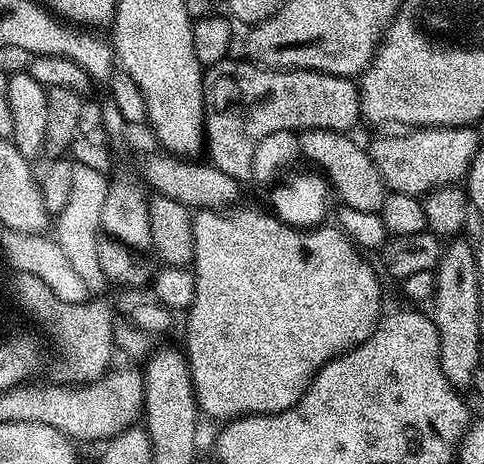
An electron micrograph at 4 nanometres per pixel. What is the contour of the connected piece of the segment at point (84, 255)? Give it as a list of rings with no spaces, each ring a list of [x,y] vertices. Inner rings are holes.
[[[76,164],[68,202],[65,209],[57,213],[54,222],[54,239],[62,248],[78,277],[83,280],[87,293],[94,296],[101,295],[103,293],[101,291],[108,286],[104,269],[95,258],[95,243],[100,236],[100,216],[107,189],[108,180],[104,174]]]

